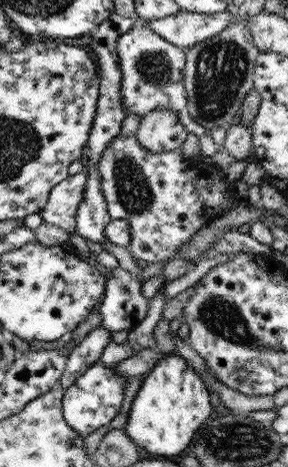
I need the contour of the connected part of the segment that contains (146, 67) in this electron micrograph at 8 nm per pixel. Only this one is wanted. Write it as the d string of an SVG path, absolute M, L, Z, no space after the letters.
M136 21L133 28L118 39L119 66L122 74L122 106L128 114L141 118L152 109L171 109L179 117L187 133L200 137L208 134L208 129L193 122L187 108L186 88L183 80L186 56L182 48L172 45L160 37L146 24Z

